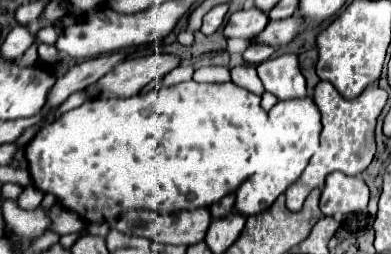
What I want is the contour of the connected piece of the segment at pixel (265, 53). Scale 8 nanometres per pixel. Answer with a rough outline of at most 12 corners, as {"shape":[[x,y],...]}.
{"shape":[[266,43],[248,45],[246,63],[262,63],[274,55],[276,47]]}

